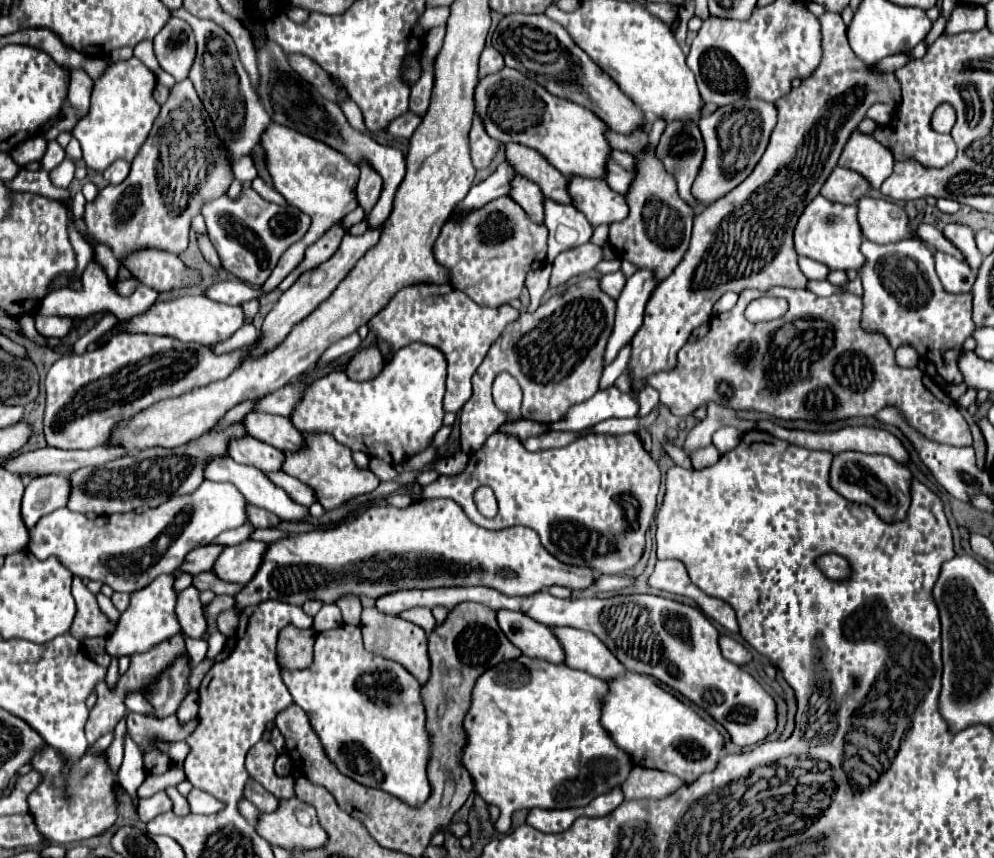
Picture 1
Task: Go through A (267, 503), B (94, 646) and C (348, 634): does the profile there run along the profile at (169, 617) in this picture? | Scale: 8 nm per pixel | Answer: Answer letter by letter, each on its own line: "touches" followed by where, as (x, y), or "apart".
A: apart
B: touches (106, 649)
C: apart

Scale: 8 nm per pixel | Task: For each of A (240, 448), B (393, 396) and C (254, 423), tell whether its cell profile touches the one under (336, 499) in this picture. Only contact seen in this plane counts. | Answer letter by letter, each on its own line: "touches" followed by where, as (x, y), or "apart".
A: touches (283, 462)
B: touches (332, 436)
C: touches (299, 450)

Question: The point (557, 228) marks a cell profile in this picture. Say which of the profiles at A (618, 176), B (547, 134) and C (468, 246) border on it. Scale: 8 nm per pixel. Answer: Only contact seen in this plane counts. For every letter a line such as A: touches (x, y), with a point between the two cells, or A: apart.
A: apart
B: apart
C: touches (546, 241)

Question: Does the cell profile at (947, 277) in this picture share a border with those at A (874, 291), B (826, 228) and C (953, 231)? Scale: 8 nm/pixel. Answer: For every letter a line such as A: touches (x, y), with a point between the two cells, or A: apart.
A: touches (941, 280)
B: apart
C: touches (970, 267)

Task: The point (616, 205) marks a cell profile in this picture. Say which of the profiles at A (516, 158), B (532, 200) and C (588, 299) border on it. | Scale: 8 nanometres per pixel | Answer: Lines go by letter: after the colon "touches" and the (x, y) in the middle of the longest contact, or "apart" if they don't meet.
A: touches (569, 192)
B: apart
C: apart

